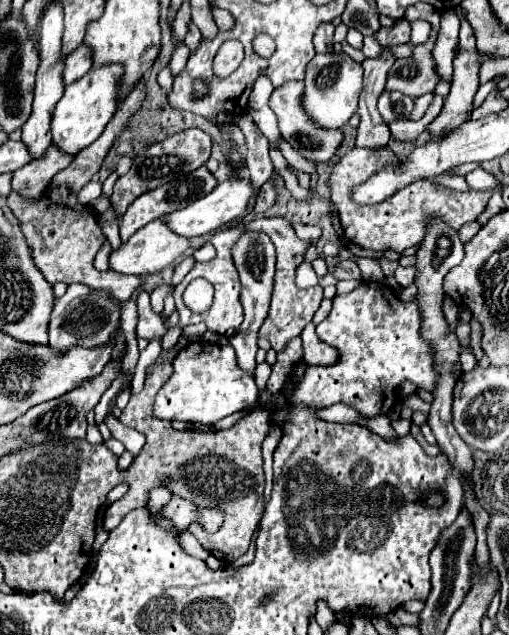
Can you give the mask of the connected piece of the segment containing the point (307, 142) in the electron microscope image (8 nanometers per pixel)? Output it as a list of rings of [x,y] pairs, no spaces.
[[[293,80],[287,82],[279,88],[273,90],[271,98],[269,98],[269,108],[275,112],[277,116],[277,124],[279,124],[279,132],[281,136],[307,160],[317,160],[317,162],[329,162],[335,154],[335,150],[339,148],[341,140],[343,140],[343,132],[341,130],[323,130],[317,128],[315,124],[311,124],[309,116],[305,114],[305,110],[301,108],[301,94],[303,94],[303,82],[301,80]]]

